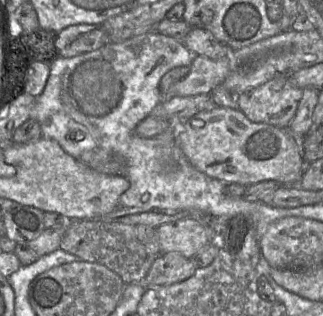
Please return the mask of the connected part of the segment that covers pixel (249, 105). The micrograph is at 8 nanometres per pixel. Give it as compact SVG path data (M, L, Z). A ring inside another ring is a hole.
M276 77L239 94L238 109L252 122L288 129L302 92L303 89L292 82L292 77Z

